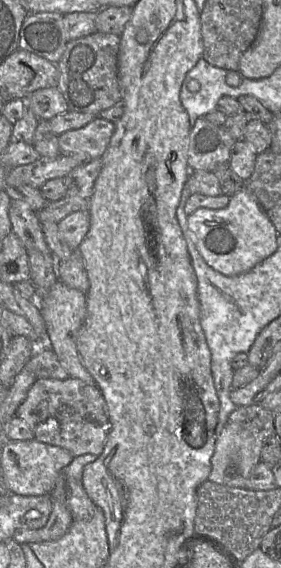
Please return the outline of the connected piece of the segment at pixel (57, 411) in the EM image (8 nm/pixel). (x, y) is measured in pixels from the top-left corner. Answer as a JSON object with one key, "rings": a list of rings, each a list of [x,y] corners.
{"rings":[[[71,377],[63,380],[37,379],[29,389],[25,400],[18,407],[16,416],[30,426],[35,440],[64,448],[74,457],[85,454],[99,456],[103,452],[110,429],[107,405],[99,387]]]}

